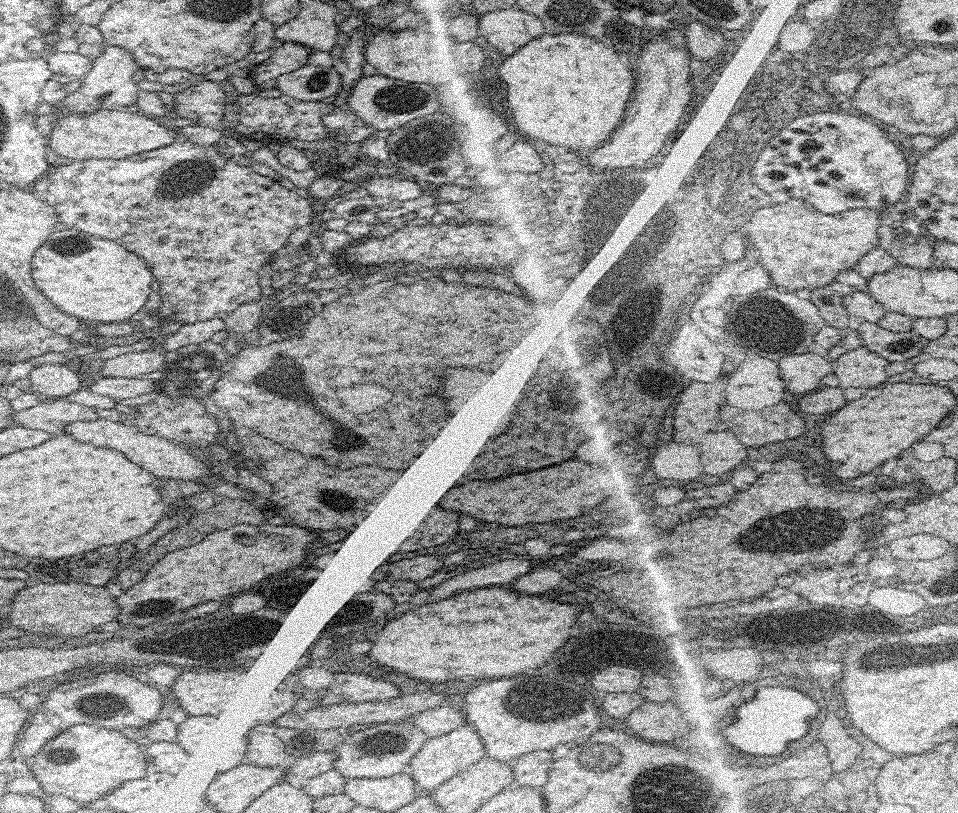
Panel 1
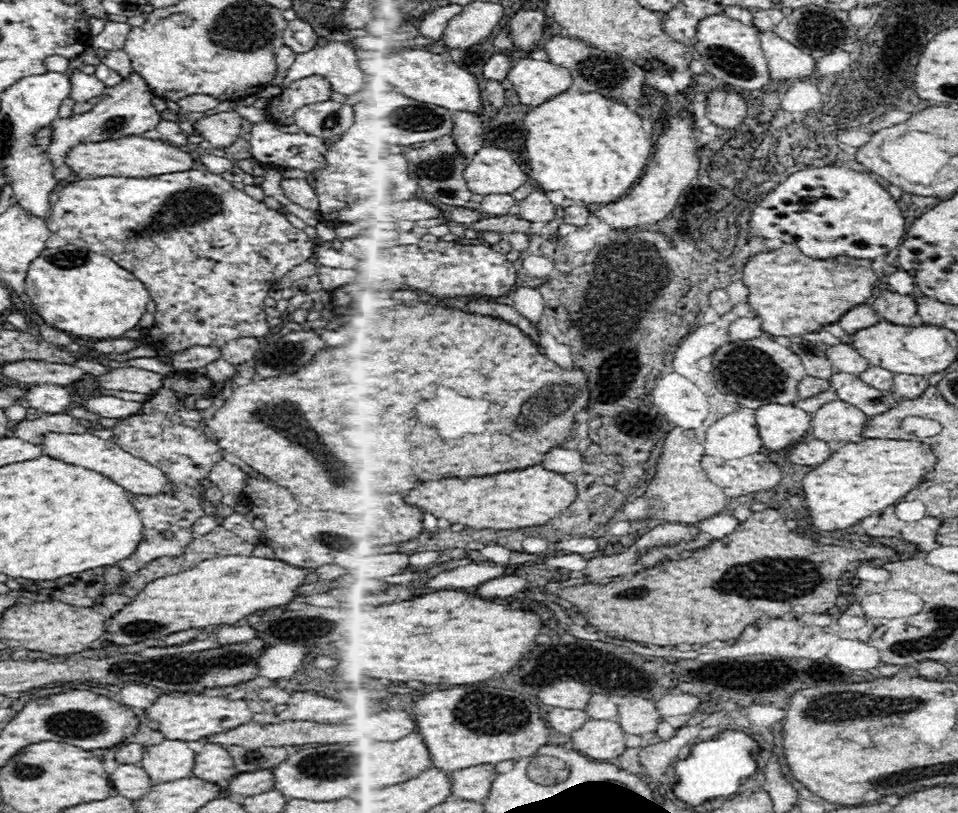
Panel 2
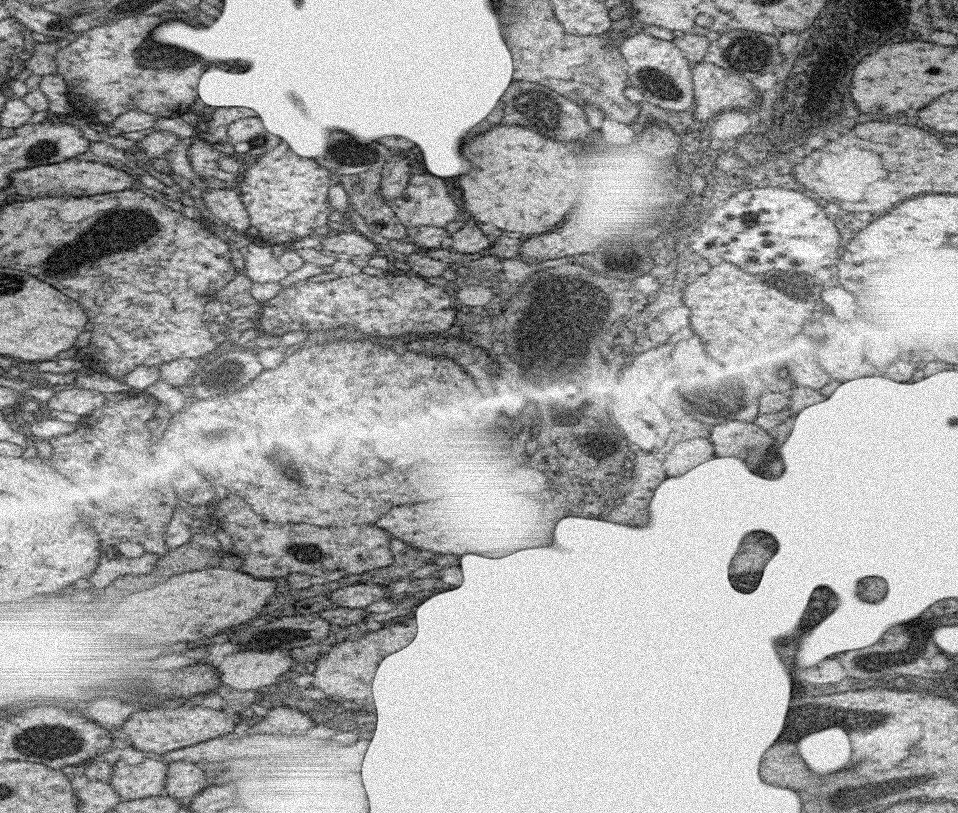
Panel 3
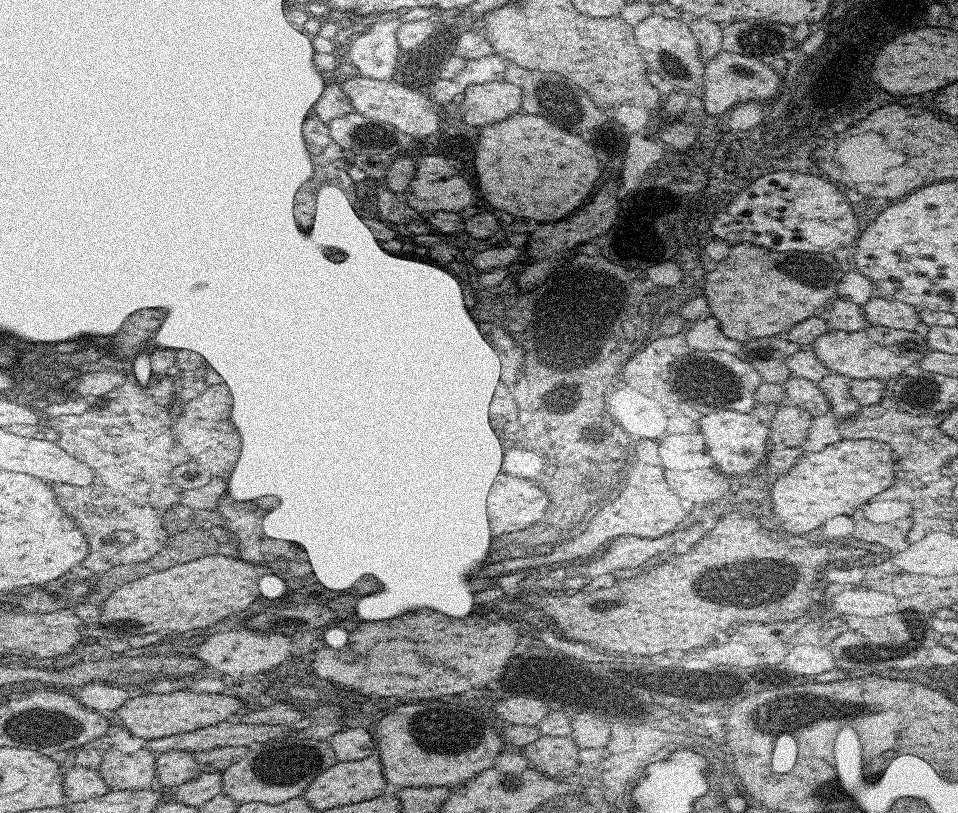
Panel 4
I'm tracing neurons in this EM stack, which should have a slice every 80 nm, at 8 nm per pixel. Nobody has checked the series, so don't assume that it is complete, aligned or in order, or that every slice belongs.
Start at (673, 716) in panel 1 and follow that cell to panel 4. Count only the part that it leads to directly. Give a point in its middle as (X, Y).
(556, 757)

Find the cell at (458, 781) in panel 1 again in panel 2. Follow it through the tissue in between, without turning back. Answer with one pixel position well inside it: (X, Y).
(402, 804)

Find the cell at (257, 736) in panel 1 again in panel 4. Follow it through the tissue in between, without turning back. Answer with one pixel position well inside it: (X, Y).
(174, 769)

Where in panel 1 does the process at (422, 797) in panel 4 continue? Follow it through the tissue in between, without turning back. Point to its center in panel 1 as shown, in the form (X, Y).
(532, 770)

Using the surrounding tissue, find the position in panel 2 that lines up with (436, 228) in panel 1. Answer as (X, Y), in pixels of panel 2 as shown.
(442, 247)

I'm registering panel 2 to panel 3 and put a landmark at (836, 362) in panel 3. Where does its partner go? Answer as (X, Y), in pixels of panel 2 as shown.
(877, 353)

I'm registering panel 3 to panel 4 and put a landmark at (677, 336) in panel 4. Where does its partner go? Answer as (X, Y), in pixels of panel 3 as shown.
(662, 355)

